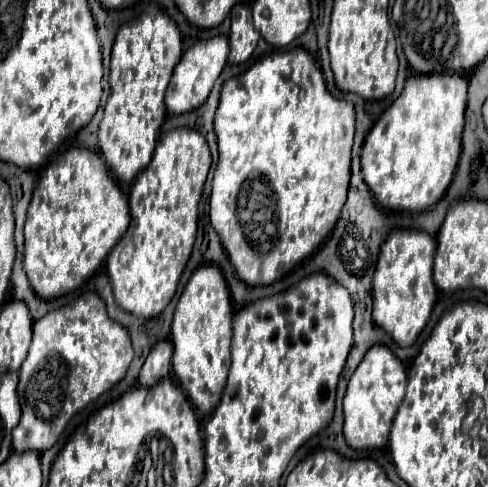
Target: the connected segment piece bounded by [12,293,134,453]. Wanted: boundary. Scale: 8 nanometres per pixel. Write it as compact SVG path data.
M84 293L74 303L38 319L28 357L20 369L22 419L12 431L12 449L44 453L54 447L68 421L124 377L132 357L128 331L108 317L106 305L96 293Z

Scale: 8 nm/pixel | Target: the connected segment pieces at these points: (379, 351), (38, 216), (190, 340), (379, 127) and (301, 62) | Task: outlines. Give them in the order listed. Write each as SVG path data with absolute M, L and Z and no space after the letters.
M374 345L358 365L344 397L344 439L352 449L382 449L388 445L390 425L404 399L406 369L402 361L386 347Z
M72 147L64 151L60 157L56 157L56 161L52 161L42 171L28 207L28 219L24 227L26 237L24 271L28 275L30 287L40 299L46 301L72 293L94 275L94 271L112 251L112 245L116 245L116 241L120 241L120 237L124 237L126 231L128 231L128 199L108 175L102 157L84 147Z
M202 265L194 271L174 311L172 345L174 373L198 413L208 415L220 403L228 369L230 369L230 343L232 343L232 317L234 309L226 281L216 265Z
M456 73L414 75L406 81L402 95L374 123L362 147L362 175L380 207L392 211L420 213L430 209L444 197L454 177L460 149L462 149L466 89L468 89L468 81Z
M296 47L296 49L282 51L282 53L266 55L260 61L256 61L252 65L252 69L248 69L244 75L234 77L234 79L224 83L222 93L220 93L220 103L218 103L218 109L214 115L214 131L218 137L220 159L218 159L218 167L214 173L214 183L212 183L212 193L210 193L212 227L216 229L216 233L222 241L222 247L226 249L228 259L230 259L240 281L244 281L250 287L272 285L276 279L288 275L298 263L312 257L312 253L316 253L316 249L320 249L320 245L324 245L328 233L332 233L332 229L336 227L336 221L340 217L340 209L344 207L348 185L350 185L350 149L352 149L354 131L356 131L354 105L350 101L334 99L326 89L324 77L322 77L322 73L314 61L314 55L308 53L304 47Z

